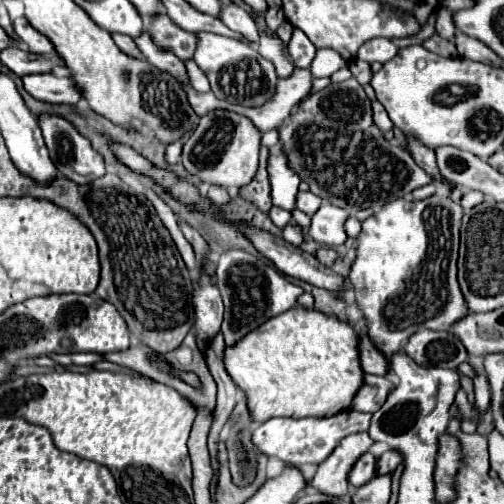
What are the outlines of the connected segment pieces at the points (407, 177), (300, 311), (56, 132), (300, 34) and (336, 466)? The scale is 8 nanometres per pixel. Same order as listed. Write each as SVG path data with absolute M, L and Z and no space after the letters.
M355 78L329 84L309 96L299 104L297 112L277 128L277 132L289 168L309 184L313 194L329 204L349 210L351 214L363 208L379 210L395 198L435 182L435 178L415 164L407 150L399 144L389 144L383 138L383 132L371 118L371 102Z
M297 304L269 318L233 348L225 348L225 366L235 384L247 394L257 424L277 416L327 418L349 410L349 402L361 386L365 372L357 354L359 338L361 332L349 322Z
M41 114L41 118L37 118L37 122L41 126L49 156L53 158L53 164L57 166L59 174L71 178L73 182L91 182L95 176L105 174L103 156L93 150L91 142L85 136L81 136L79 130L69 120L61 118L57 114Z
M293 28L293 36L289 40L291 62L297 68L309 68L309 64L315 58L315 52L317 52L317 48L311 44L311 40L305 36L305 32L299 28Z
M367 432L351 434L349 438L343 438L337 450L333 450L333 454L325 462L321 462L311 484L323 494L343 496L349 488L349 482L347 482L349 470L353 468L357 458L369 450L371 444L373 440L369 438Z

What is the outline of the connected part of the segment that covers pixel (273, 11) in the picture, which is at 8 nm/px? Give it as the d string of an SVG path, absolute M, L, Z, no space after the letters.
M269 7L265 15L265 20L267 26L271 30L276 31L285 21L283 10L281 8Z

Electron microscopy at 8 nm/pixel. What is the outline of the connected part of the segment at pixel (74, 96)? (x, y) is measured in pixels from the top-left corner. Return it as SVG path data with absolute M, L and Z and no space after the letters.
M33 74L25 76L23 84L33 98L43 102L75 106L81 100L81 90L71 78L57 78L53 74Z

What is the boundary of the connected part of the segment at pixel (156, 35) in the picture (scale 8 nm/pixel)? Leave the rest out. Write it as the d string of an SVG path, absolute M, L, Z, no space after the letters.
M159 12L151 18L149 32L153 34L153 42L157 42L157 46L165 46L165 48L173 50L173 54L177 54L177 58L181 58L181 60L193 58L197 38L191 32L181 30L171 18L167 18L165 12Z

